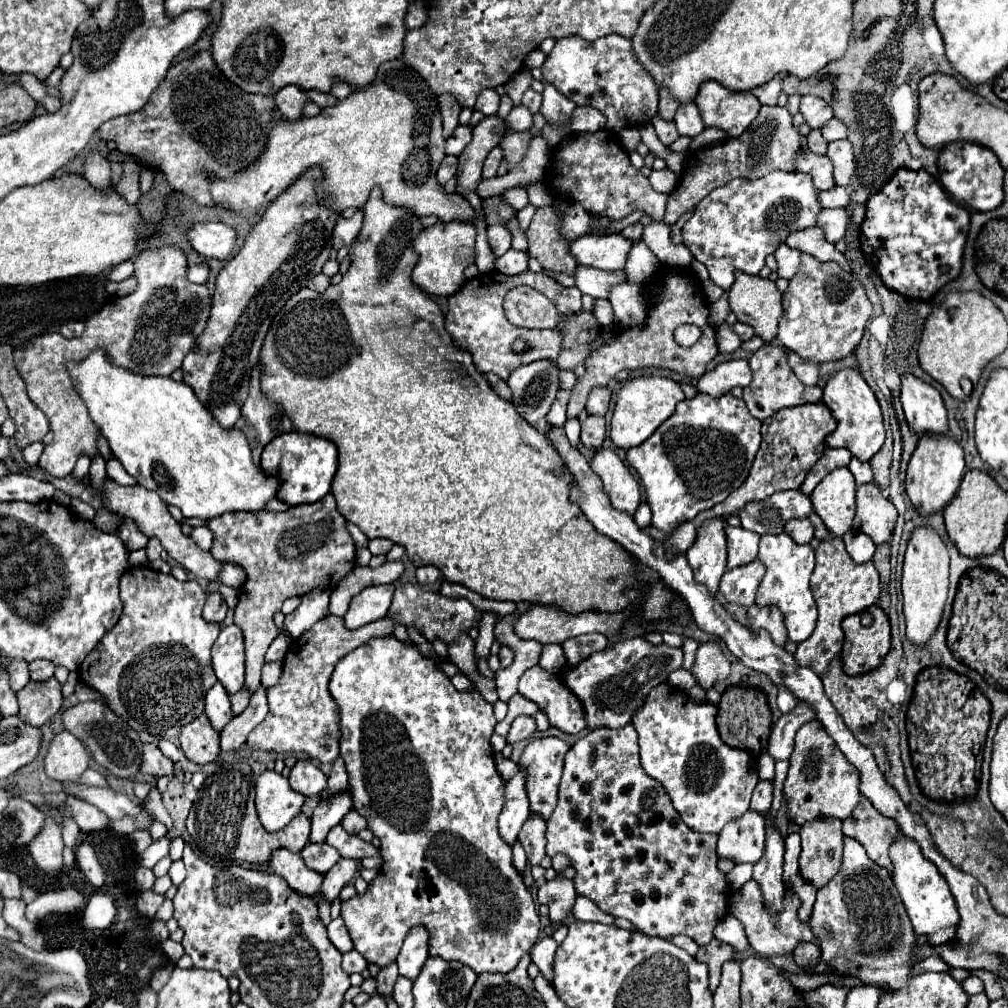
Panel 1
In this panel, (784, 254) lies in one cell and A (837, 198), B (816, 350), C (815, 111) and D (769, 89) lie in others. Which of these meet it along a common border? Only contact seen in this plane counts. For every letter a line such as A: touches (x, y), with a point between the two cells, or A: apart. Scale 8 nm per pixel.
A: apart
B: touches (798, 268)
C: apart
D: apart

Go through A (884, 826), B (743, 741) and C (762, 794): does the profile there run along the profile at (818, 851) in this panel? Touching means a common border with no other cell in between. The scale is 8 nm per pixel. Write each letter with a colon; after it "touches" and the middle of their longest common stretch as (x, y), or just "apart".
A: touches (842, 830)
B: apart
C: apart

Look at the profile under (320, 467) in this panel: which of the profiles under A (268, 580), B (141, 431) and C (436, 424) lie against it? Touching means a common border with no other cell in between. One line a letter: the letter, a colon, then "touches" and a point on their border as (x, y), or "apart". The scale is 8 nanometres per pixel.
A: touches (312, 502)
B: touches (272, 475)
C: touches (331, 442)

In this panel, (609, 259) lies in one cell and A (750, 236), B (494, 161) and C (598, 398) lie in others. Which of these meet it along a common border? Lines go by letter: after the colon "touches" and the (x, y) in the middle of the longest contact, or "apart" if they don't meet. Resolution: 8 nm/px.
A: apart
B: apart
C: apart

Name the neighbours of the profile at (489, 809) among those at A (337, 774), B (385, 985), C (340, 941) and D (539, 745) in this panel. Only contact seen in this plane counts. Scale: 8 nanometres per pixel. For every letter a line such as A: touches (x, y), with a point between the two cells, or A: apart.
A: touches (345, 769)
B: touches (387, 965)
C: touches (348, 931)
D: apart

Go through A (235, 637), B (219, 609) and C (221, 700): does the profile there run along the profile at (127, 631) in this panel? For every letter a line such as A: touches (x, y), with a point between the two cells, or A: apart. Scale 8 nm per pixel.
A: touches (210, 655)
B: touches (202, 614)
C: touches (205, 697)

